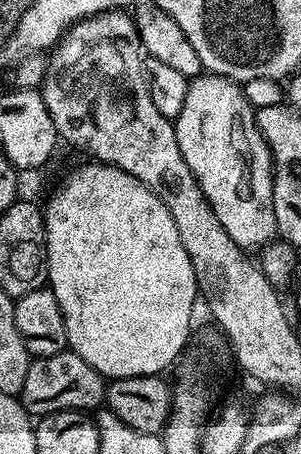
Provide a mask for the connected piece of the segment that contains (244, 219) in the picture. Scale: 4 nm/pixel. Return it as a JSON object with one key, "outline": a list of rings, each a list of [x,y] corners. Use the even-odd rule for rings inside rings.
{"outline":[[[201,73],[201,76],[190,82],[189,92],[185,98],[183,109],[177,115],[175,126],[179,153],[183,153],[183,161],[187,161],[187,169],[195,177],[195,181],[203,189],[215,217],[219,217],[219,225],[227,229],[231,241],[239,246],[252,249],[278,238],[275,209],[273,208],[273,161],[264,137],[257,130],[255,111],[245,100],[240,86],[222,75]]]}

